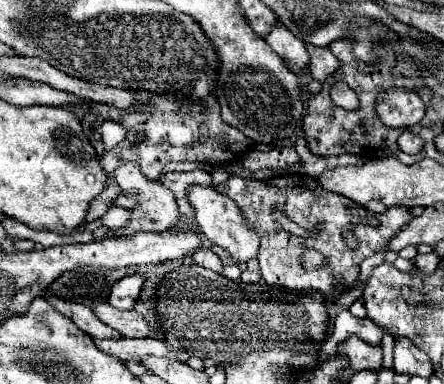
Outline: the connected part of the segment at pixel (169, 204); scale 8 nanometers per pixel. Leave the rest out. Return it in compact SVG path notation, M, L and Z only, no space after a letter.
M125 162L123 166L119 166L113 172L113 178L119 184L121 194L137 198L137 204L135 204L135 208L131 208L133 218L129 220L129 224L123 226L123 228L109 230L111 236L129 236L129 234L135 234L139 230L143 230L143 232L163 232L163 230L169 230L169 228L177 228L177 224L179 224L179 210L177 210L175 198L161 182L147 180L145 174L139 170L139 166L135 162Z

